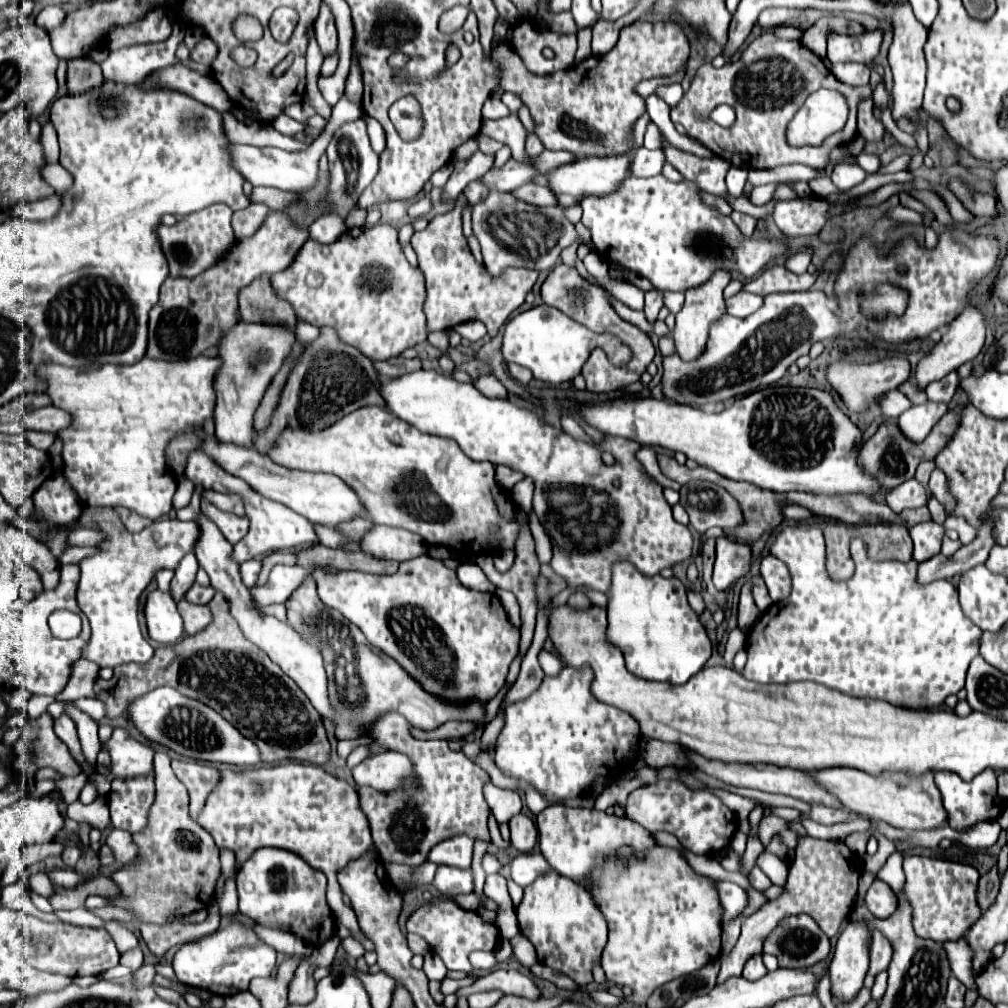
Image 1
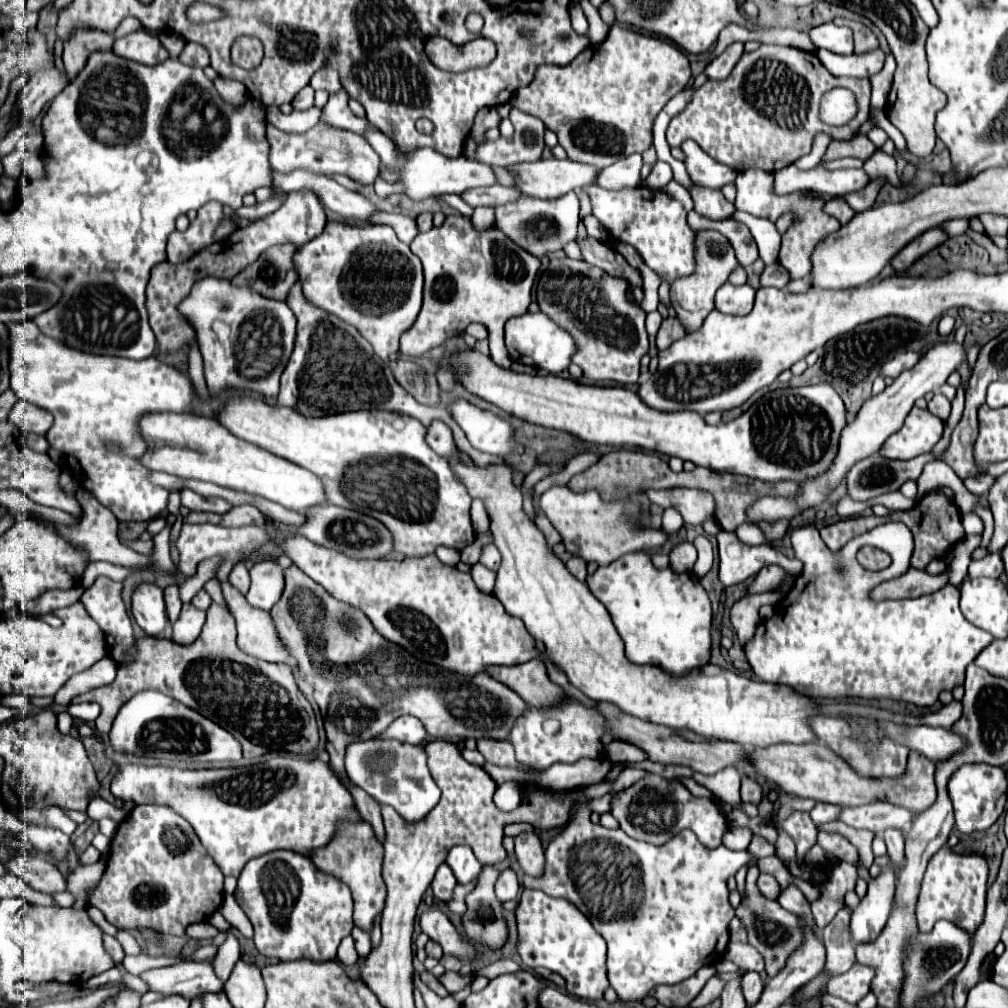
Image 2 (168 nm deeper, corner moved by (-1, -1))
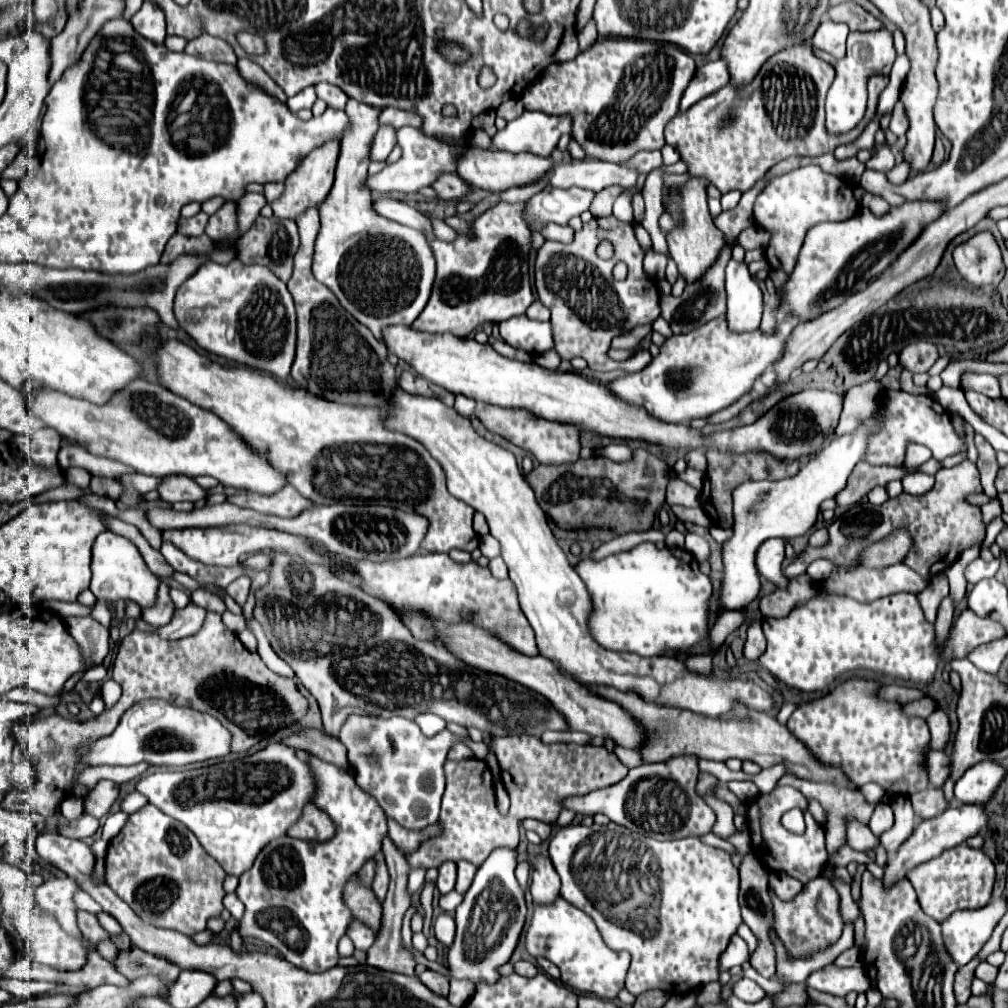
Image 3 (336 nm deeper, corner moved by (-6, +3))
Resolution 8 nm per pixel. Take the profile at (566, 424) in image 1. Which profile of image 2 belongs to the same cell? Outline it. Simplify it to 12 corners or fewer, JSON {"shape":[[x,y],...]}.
{"shape":[[693,488],[649,490],[649,500],[675,508],[685,524],[713,518],[713,496]]}

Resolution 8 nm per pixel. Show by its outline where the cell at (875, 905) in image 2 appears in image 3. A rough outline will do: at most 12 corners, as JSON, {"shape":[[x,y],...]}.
{"shape":[[952,804],[888,858],[882,884],[986,826],[984,806]]}

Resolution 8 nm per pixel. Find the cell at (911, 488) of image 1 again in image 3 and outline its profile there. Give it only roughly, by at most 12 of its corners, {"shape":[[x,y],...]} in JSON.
{"shape":[[922,472],[902,480],[904,492],[922,494],[934,486],[934,476]]}

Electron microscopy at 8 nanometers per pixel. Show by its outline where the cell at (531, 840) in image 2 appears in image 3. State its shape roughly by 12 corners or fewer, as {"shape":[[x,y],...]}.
{"shape":[[528,852],[530,894],[538,904],[558,896],[550,858]]}

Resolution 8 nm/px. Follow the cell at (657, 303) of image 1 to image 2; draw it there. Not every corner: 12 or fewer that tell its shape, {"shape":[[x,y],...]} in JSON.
{"shape":[[657,312],[647,314],[647,332],[653,338],[663,318]]}

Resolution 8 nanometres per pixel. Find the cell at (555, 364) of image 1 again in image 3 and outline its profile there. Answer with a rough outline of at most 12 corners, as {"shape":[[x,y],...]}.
{"shape":[[514,316],[500,336],[528,354],[554,348],[552,324]]}

